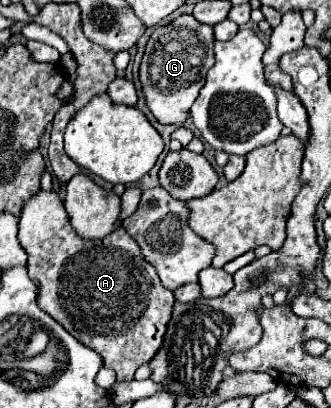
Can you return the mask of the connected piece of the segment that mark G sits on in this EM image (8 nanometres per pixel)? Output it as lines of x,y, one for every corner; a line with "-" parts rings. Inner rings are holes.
178,16
168,26
160,26
152,32
146,52
140,64
140,82
146,96
146,104
160,124
184,124
190,114
190,106
198,98
208,70
214,66
214,30
200,24
194,16

